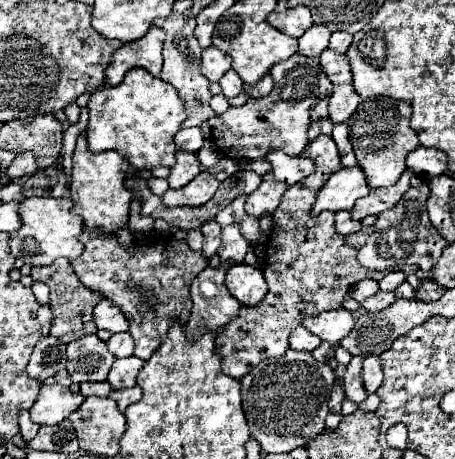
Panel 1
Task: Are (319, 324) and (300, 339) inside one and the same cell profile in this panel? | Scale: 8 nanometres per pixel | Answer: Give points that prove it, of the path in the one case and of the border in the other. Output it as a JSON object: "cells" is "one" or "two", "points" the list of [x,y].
{"cells":"two","points":[[302,324],[302,327],[305,327],[310,333],[316,335],[317,338],[321,339],[321,341]]}

